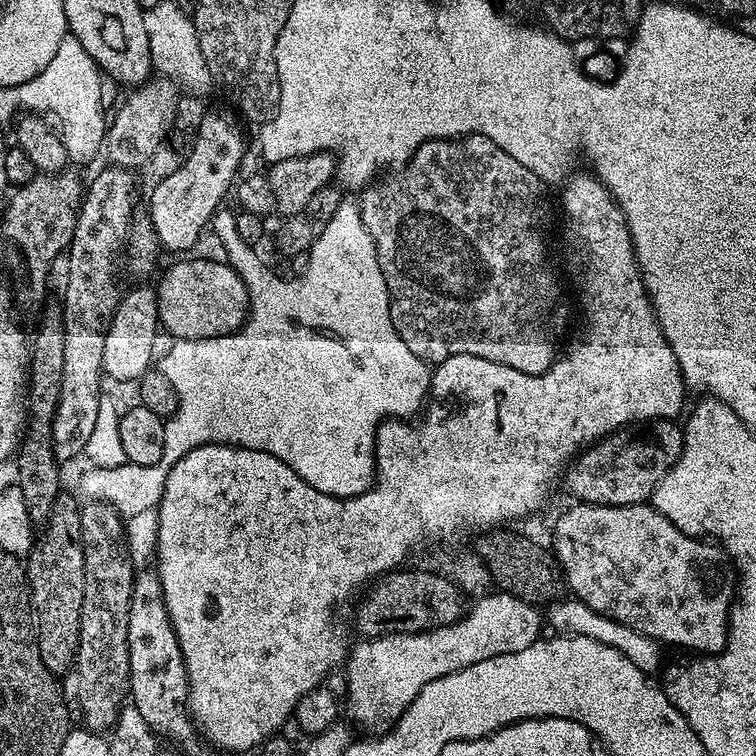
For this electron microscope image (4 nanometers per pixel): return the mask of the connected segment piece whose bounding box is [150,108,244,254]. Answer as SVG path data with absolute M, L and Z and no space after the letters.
M216 108L206 113L196 128L196 141L188 157L169 176L157 182L152 192L150 215L161 245L167 251L169 248L172 252L180 252L176 254L184 254L187 248L194 247L204 228L206 232L212 217L223 205L220 203L224 195L227 192L229 195L237 179L236 171L244 160L244 132L240 124L241 117L232 110L227 112L224 108Z

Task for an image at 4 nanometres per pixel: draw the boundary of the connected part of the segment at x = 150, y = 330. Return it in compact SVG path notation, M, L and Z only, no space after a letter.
M132 288L123 293L120 304L111 320L107 321L102 342L102 366L104 376L112 380L139 381L154 364L152 351L156 348L158 317L156 314L156 289Z

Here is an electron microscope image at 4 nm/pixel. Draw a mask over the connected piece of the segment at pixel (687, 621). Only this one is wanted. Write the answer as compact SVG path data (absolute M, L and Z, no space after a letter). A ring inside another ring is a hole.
M583 502L572 507L576 508L562 513L560 521L556 524L554 555L566 577L567 587L570 592L572 588L571 595L575 599L586 602L586 606L590 606L590 610L598 610L598 614L602 614L606 618L614 618L618 622L622 622L622 626L630 626L630 630L638 630L661 645L677 644L680 648L693 648L693 653L696 654L715 654L724 649L724 643L728 641L728 613L734 603L734 585L737 583L738 576L728 553L720 547L719 543L701 542L695 536L687 536L648 502L631 504L625 508L607 508Z

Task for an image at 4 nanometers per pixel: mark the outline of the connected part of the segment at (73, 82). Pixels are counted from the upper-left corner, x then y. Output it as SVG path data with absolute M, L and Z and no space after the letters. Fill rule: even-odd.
M71 34L65 35L54 58L50 58L50 62L37 76L16 84L13 88L4 88L4 117L11 121L17 115L16 108L26 108L22 110L27 110L32 114L47 114L53 121L56 119L60 123L58 128L67 148L67 159L73 163L75 161L78 164L88 164L95 158L96 151L98 153L101 151L106 135L106 110L99 104L100 81L101 77L98 75L96 64L88 57L86 50L78 42L78 38ZM80 95L84 95L84 101L76 100L76 96Z

